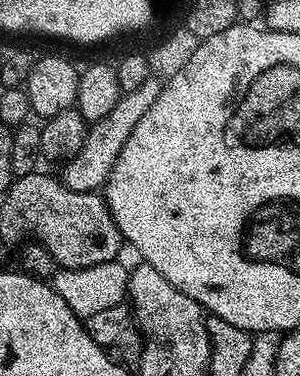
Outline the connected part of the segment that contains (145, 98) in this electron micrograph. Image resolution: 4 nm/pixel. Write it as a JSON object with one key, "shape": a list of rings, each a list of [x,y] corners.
{"shape":[[[151,78],[140,86],[136,86],[136,90],[123,92],[116,106],[112,106],[112,114],[93,121],[87,127],[84,146],[80,146],[77,154],[61,165],[60,179],[64,186],[68,186],[68,190],[98,192],[101,184],[103,187],[109,181],[112,166],[118,161],[118,155],[126,145],[128,134],[132,134],[132,130],[136,128],[136,122],[140,122],[152,106],[152,102],[156,102],[162,87],[164,84],[161,79]]]}

